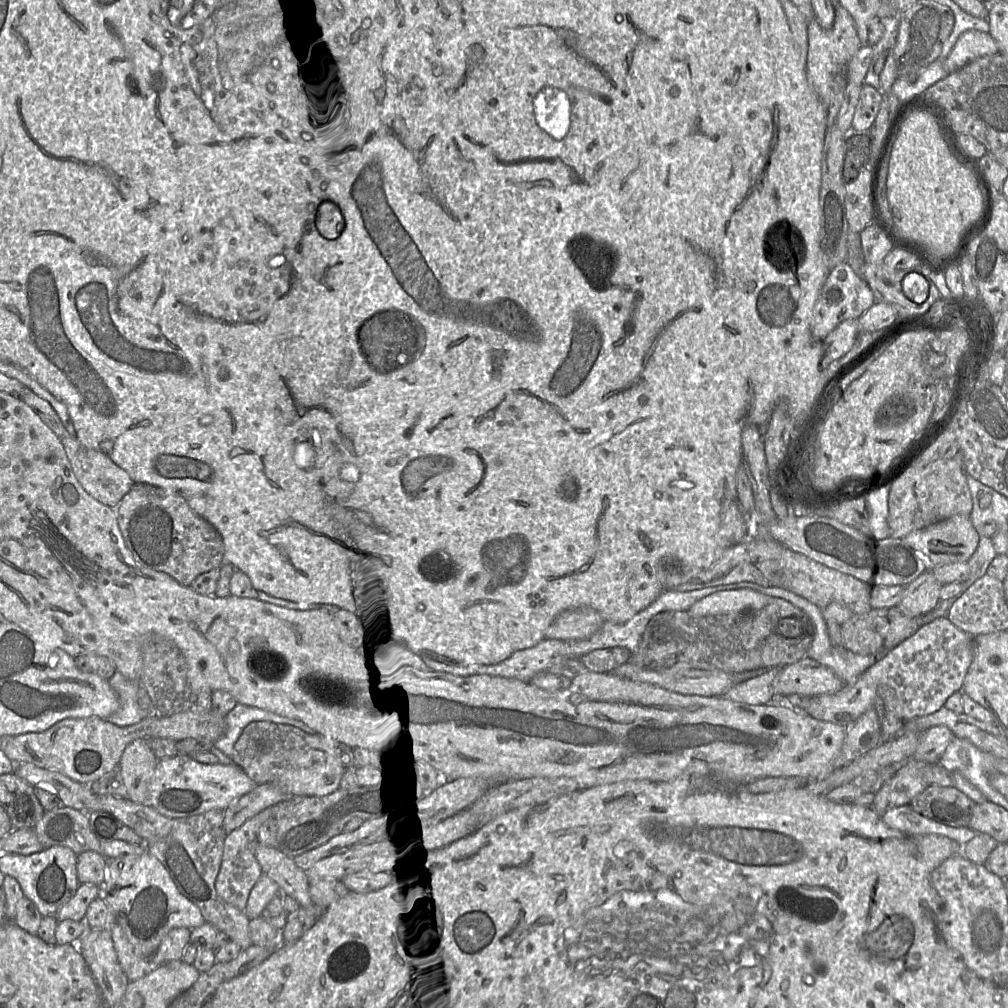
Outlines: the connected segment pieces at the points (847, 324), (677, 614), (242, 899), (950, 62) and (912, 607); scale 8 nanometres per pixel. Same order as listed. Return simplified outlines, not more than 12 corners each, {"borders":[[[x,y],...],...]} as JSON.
{"borders":[[[847,319],[823,340],[822,370],[852,348],[858,319]],[[784,599],[694,617],[665,611],[629,659],[741,673],[807,656],[808,616]],[[263,810],[228,834],[216,890],[244,912],[263,875],[255,855]],[[967,30],[944,59],[953,73],[998,52],[989,32]],[[927,569],[905,587],[897,606],[909,617],[939,604],[942,585]]]}

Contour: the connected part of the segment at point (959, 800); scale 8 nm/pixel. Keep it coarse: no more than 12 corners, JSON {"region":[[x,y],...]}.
{"region":[[931,785],[909,805],[931,820],[968,825],[976,803]]}

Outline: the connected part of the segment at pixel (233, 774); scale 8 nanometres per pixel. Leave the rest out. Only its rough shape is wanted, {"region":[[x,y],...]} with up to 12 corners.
{"region":[[158,759],[147,804],[225,810],[257,785],[234,763]]}

